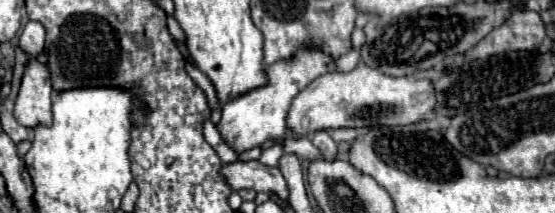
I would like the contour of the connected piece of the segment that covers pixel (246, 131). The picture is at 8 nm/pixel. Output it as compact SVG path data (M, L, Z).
M301 48L295 54L295 58L281 60L281 62L267 66L269 84L265 84L263 88L251 90L251 92L243 94L243 96L239 96L239 98L235 98L223 106L223 116L221 116L219 126L217 126L221 138L237 154L247 152L251 148L259 148L267 140L283 138L285 120L287 120L287 114L291 108L291 100L309 82L313 82L313 78L327 74L327 72L333 72L333 66L335 66L335 60L329 54L323 54L321 50L315 50L315 48Z

